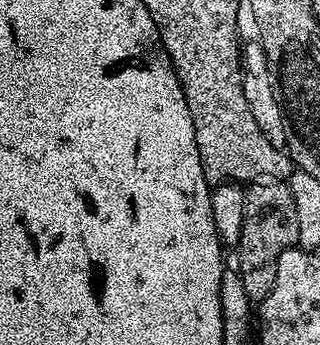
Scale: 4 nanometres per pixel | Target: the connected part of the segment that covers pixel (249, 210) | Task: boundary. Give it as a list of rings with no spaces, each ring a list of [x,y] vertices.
[[[253,183],[245,191],[243,219],[238,245],[240,252],[238,271],[242,278],[242,286],[246,286],[248,299],[259,302],[266,299],[270,290],[274,290],[278,274],[278,258],[282,258],[286,249],[297,247],[298,210],[294,210],[294,194],[290,194],[287,183]]]

